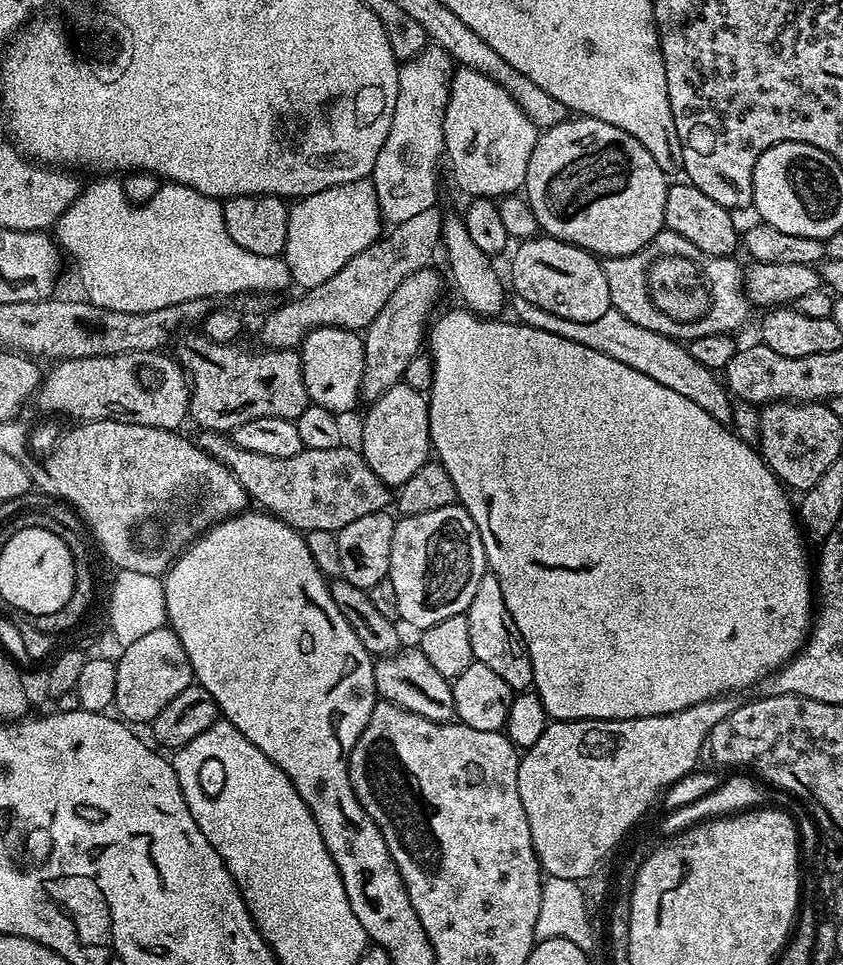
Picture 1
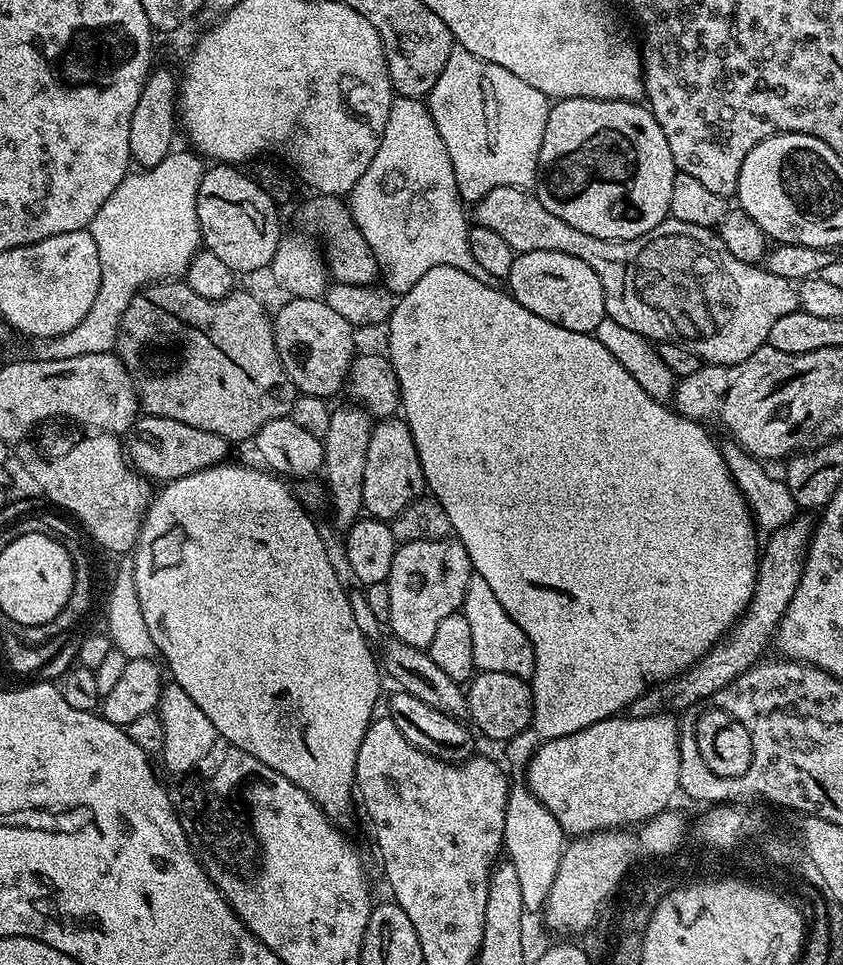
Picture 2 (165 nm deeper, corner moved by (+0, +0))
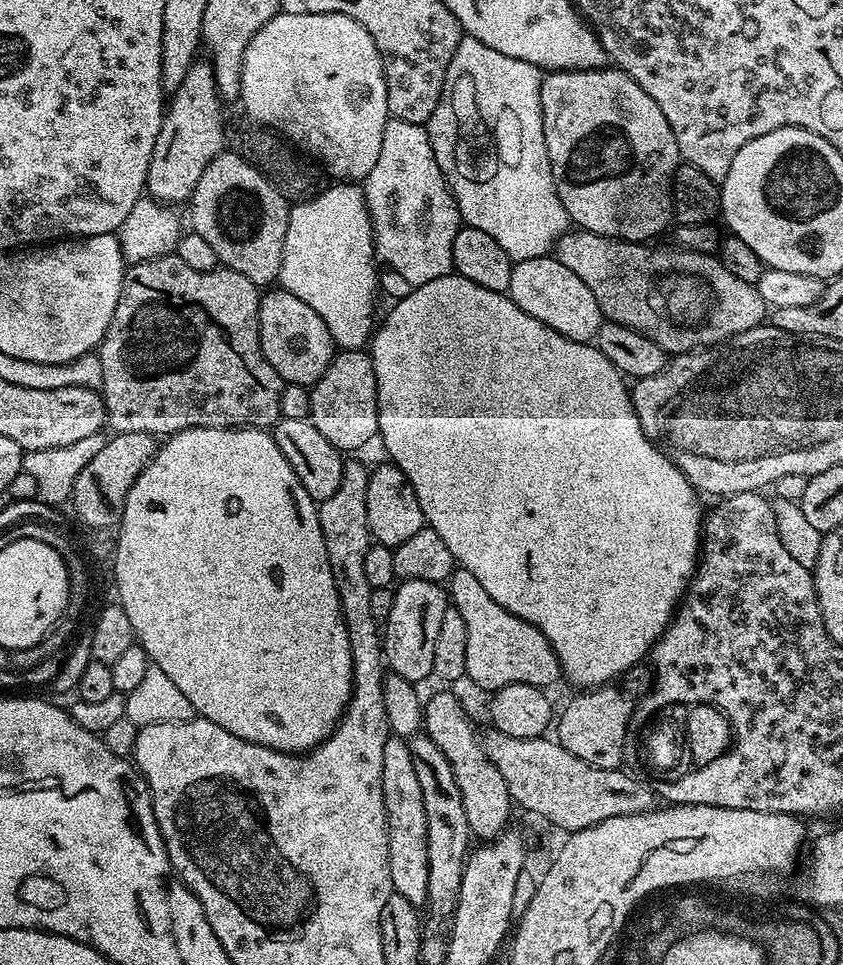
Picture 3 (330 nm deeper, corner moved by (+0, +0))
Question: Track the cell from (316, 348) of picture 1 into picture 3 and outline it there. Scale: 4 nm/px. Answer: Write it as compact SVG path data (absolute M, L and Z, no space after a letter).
M282 286L265 291L260 297L258 310L260 327L260 345L262 354L274 370L278 370L280 379L289 384L311 386L326 374L334 355L332 335L326 330L326 324L302 298L294 298Z

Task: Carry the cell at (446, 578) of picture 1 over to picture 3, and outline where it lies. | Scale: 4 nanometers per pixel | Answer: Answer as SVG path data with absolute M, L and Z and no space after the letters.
M400 580L395 585L392 597L394 606L382 628L383 659L391 675L421 682L433 675L434 638L438 638L442 614L446 614L450 607L450 597L435 580Z

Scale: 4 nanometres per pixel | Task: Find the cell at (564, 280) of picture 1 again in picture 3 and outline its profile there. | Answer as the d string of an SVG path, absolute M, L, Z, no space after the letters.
M549 254L517 260L512 265L508 297L522 309L530 318L538 318L550 330L562 334L579 344L595 341L596 332L602 323L602 313L594 294L590 294L590 286L574 274L562 262L558 262L555 255Z

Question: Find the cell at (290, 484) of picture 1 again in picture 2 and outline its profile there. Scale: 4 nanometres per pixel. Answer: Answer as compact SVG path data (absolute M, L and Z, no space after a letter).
M141 415L128 429L122 440L126 459L141 476L149 481L171 482L212 468L215 464L225 463L229 459L229 441L208 430L198 430L196 426L186 426L184 422L174 422L174 418Z

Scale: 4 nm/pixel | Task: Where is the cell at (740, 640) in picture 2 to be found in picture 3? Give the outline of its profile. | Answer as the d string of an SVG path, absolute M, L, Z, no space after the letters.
M644 666L631 669L630 675L623 682L609 682L601 684L599 688L577 691L577 696L565 706L564 713L561 716L559 713L555 721L555 739L566 750L570 750L570 754L582 758L582 762L590 766L620 768L620 747L628 736L628 723L636 712L640 696L647 697L649 692L650 672Z

